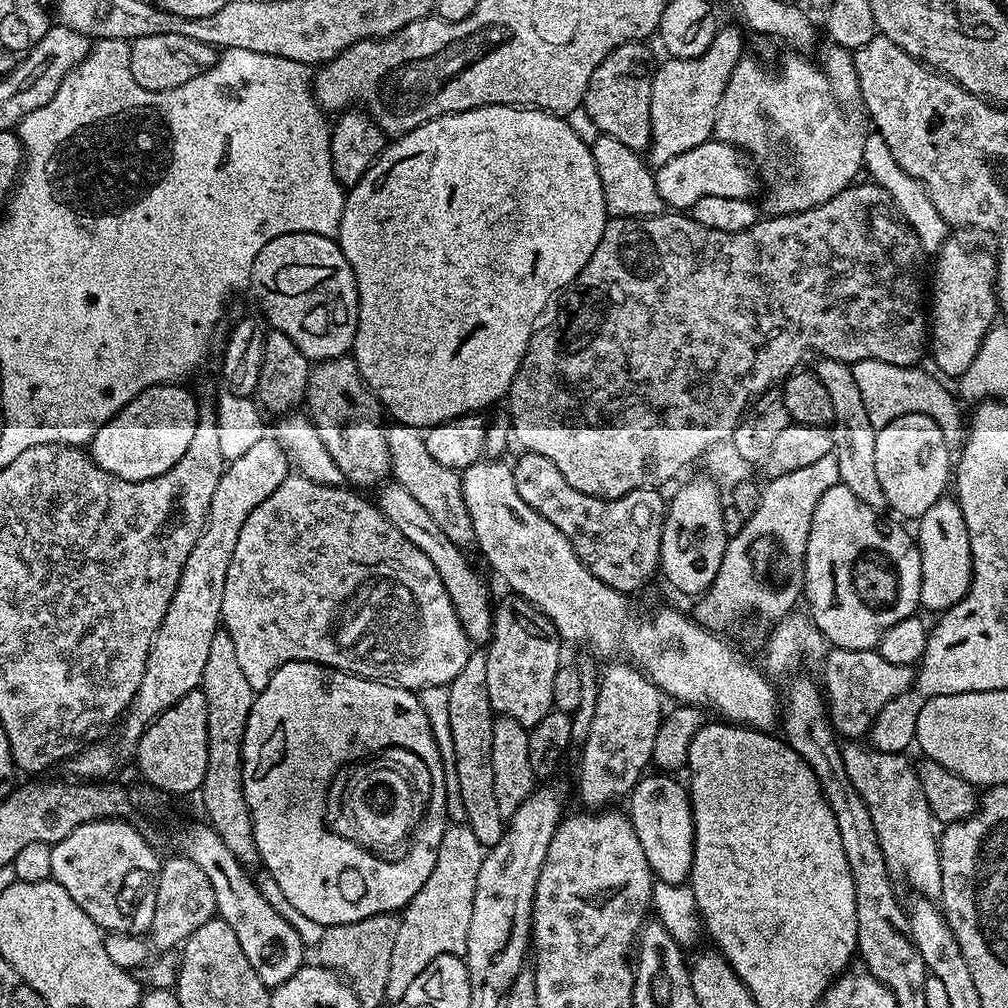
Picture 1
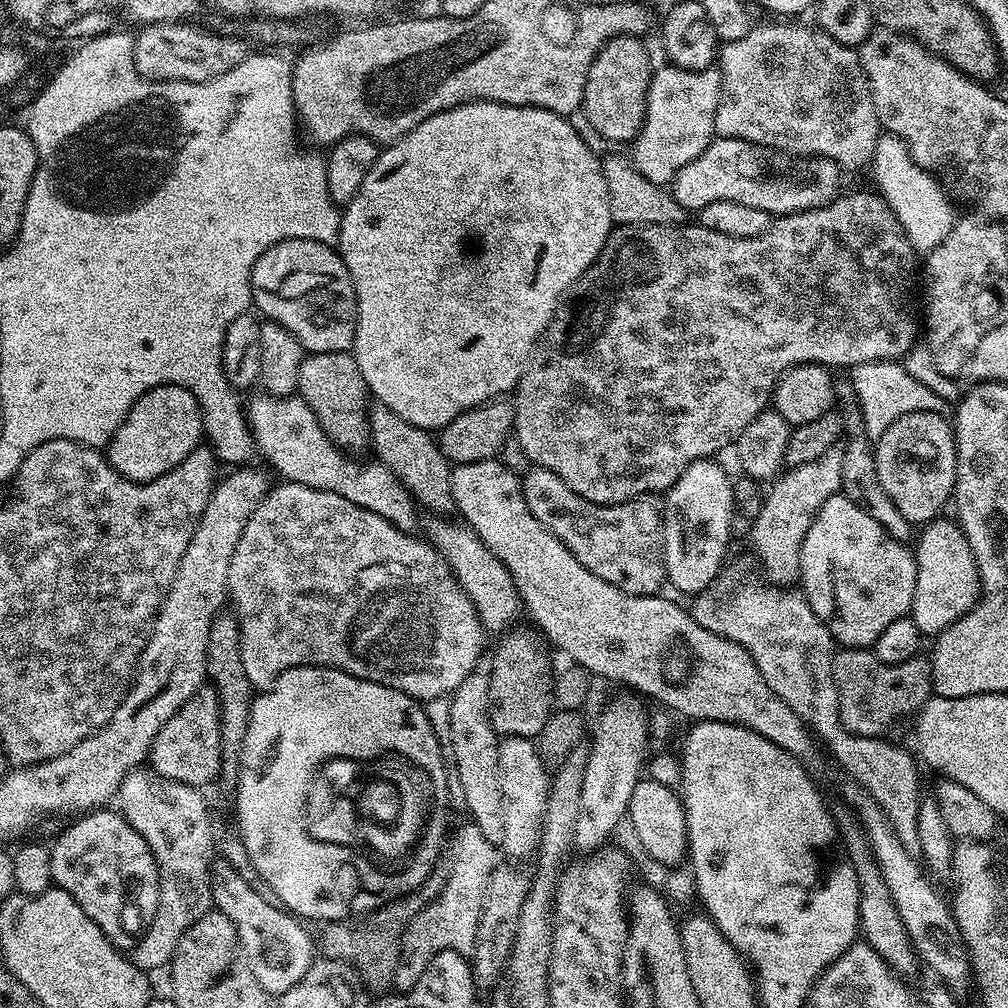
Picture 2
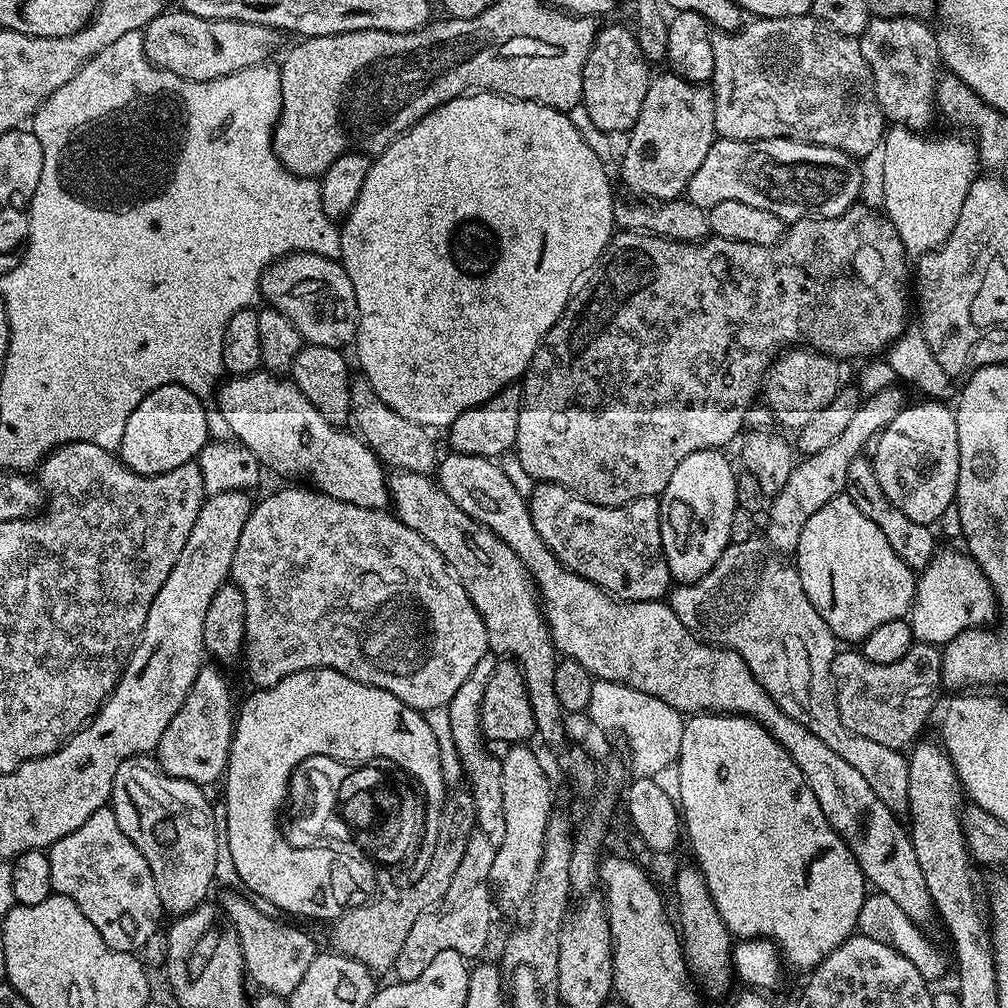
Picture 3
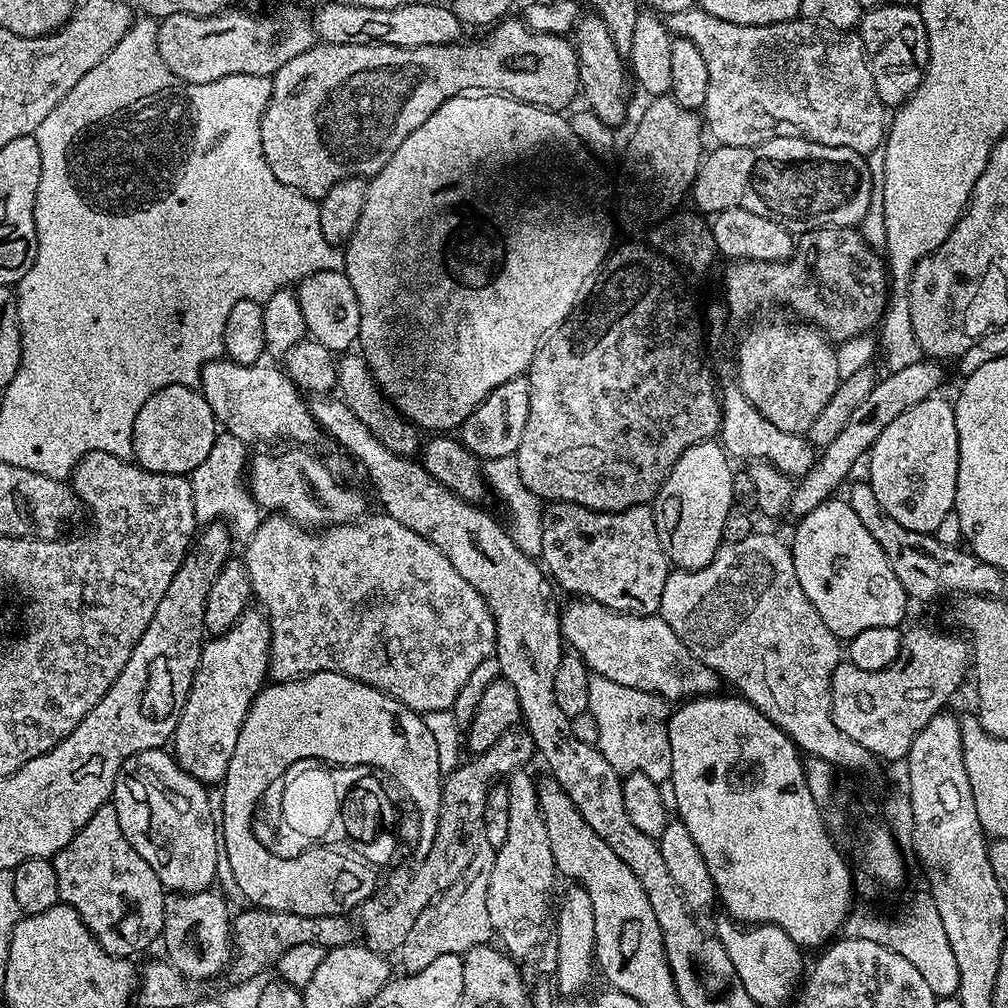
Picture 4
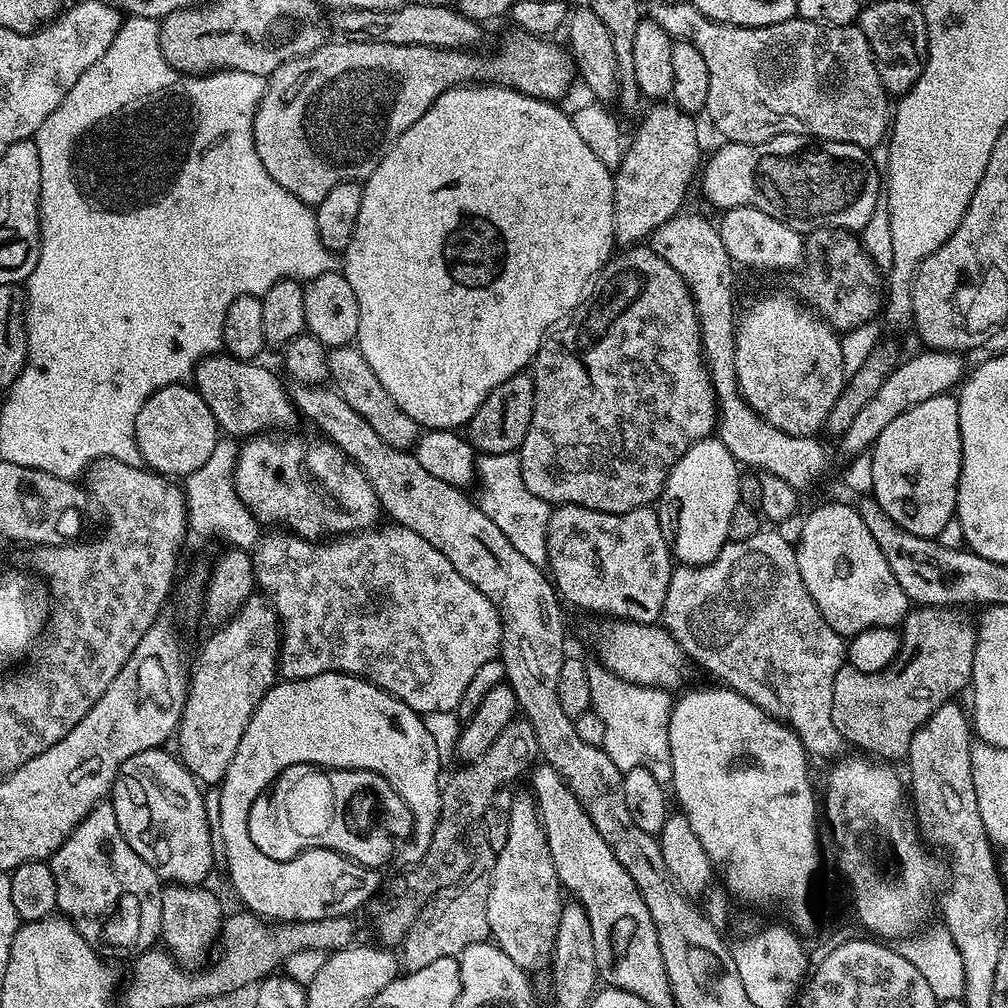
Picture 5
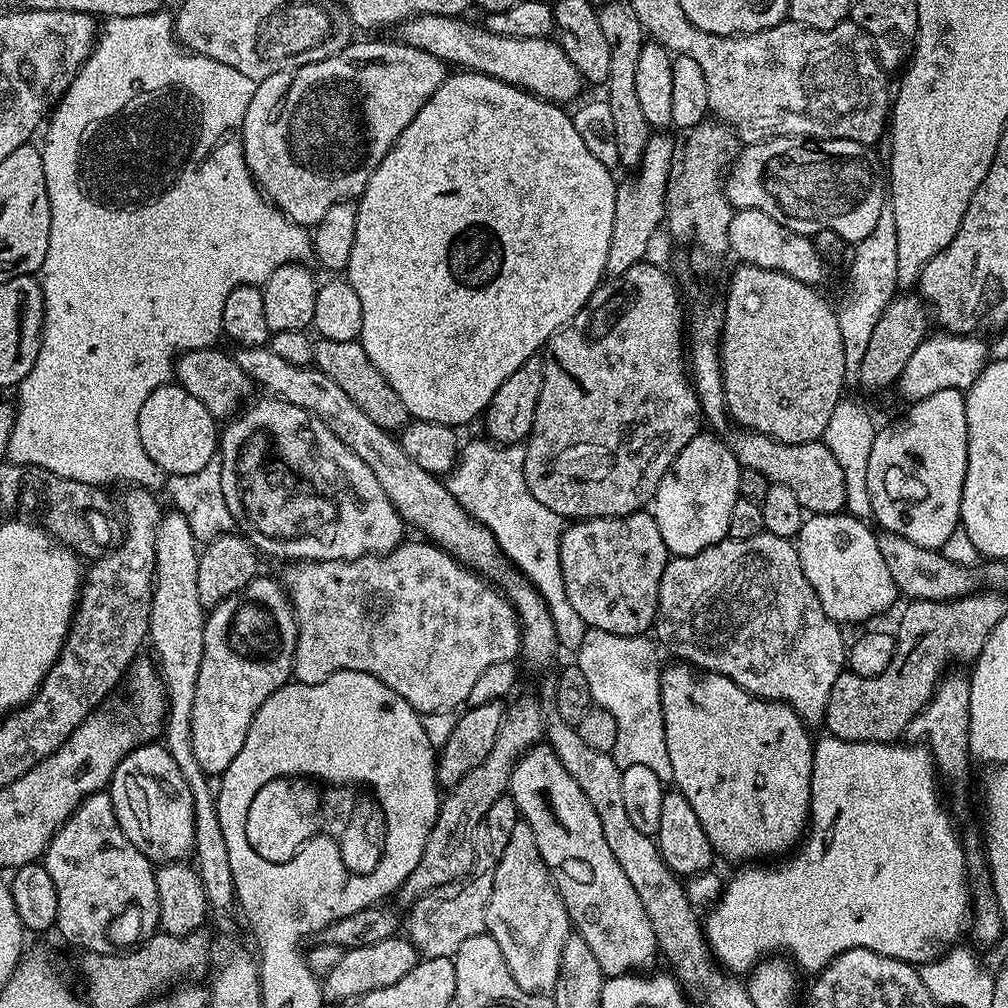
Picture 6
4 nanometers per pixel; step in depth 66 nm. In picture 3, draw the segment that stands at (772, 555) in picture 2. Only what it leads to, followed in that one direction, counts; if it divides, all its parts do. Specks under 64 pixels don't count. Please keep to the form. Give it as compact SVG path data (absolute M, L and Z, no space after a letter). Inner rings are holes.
M898 386L883 388L869 395L861 403L858 410L854 410L854 418L846 425L840 437L833 444L824 447L819 454L804 456L803 459L793 467L786 486L779 490L776 496L771 497L766 508L768 516L768 533L766 539L777 552L781 554L795 553L798 546L798 538L802 538L802 530L806 526L806 518L811 518L830 498L841 495L846 486L846 470L850 470L850 462L858 458L865 451L863 448L873 438L879 437L894 418L898 418L900 411L906 407L903 392Z

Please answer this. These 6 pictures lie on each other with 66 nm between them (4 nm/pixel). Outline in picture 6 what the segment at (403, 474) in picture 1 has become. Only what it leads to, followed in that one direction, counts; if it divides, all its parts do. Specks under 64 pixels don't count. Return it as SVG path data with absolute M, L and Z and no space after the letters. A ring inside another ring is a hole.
M323 338L317 339L312 349L312 359L315 367L330 378L334 378L334 382L338 382L338 386L342 386L342 390L346 390L350 402L355 402L358 410L366 413L376 425L396 434L403 429L405 424L409 423L410 417L406 406L402 406L402 398L398 398L394 386L390 386L390 382L386 382L382 370L378 370L378 366L374 366L374 362L370 362L370 358L359 340L334 342Z

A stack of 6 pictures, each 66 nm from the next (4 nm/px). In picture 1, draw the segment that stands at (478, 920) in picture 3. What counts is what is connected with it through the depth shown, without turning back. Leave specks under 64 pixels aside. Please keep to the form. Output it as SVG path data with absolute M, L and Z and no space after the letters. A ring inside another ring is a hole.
M449 823L442 834L442 842L438 846L438 862L434 862L434 871L426 878L426 886L414 894L414 898L399 913L400 925L398 938L394 938L394 954L390 957L390 982L386 982L388 1000L400 1000L406 990L410 990L410 982L434 962L439 956L459 956L466 954L466 937L470 934L470 914L474 914L474 890L478 886L478 872L482 870L485 846L478 842L474 830L467 824Z

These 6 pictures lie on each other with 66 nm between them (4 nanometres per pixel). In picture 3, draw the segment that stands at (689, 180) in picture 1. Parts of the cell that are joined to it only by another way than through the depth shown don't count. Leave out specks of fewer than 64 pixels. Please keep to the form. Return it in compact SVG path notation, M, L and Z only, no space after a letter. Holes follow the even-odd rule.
M785 136L769 140L738 140L718 138L710 146L710 154L702 166L694 170L686 189L686 198L694 206L705 210L718 206L718 202L746 202L746 206L758 206L758 210L770 210L770 214L785 222L813 218L838 218L846 214L860 200L862 174L857 157L837 148L808 144L804 140L787 140Z

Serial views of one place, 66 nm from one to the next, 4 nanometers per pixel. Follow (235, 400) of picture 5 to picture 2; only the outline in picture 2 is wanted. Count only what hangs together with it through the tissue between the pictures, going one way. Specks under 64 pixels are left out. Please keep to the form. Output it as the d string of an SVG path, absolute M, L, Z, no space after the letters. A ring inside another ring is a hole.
M259 395L249 404L247 401L246 419L252 430L255 447L258 452L260 448L261 454L272 463L273 473L276 471L280 478L290 484L342 494L346 502L354 502L354 506L362 506L362 510L370 510L386 518L386 522L398 530L409 534L417 531L418 505L408 487L386 465L375 458L356 460L360 458L333 444L332 439L322 430L314 410L310 410L310 406L306 406L299 395Z

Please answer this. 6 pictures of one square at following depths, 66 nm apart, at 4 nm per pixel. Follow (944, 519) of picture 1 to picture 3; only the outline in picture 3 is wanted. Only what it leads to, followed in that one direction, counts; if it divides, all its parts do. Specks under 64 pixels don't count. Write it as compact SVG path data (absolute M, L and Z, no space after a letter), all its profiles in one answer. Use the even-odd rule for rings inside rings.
M941 547L930 563L919 573L916 582L916 599L910 609L912 639L921 644L943 646L968 628L983 628L997 619L996 596L992 593L992 583L985 578L978 562L967 551L955 552L952 548Z

